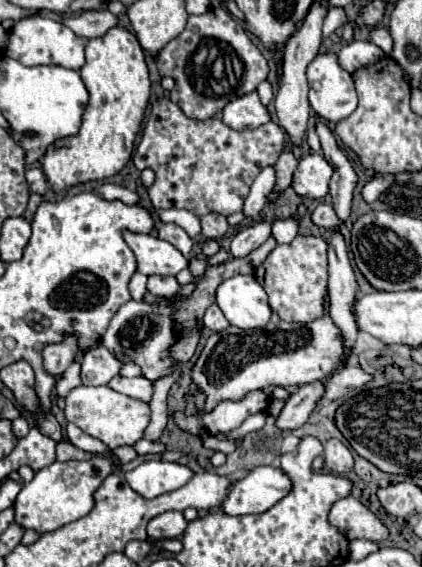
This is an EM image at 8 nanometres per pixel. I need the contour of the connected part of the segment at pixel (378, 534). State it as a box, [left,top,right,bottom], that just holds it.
[328,496,388,542]

